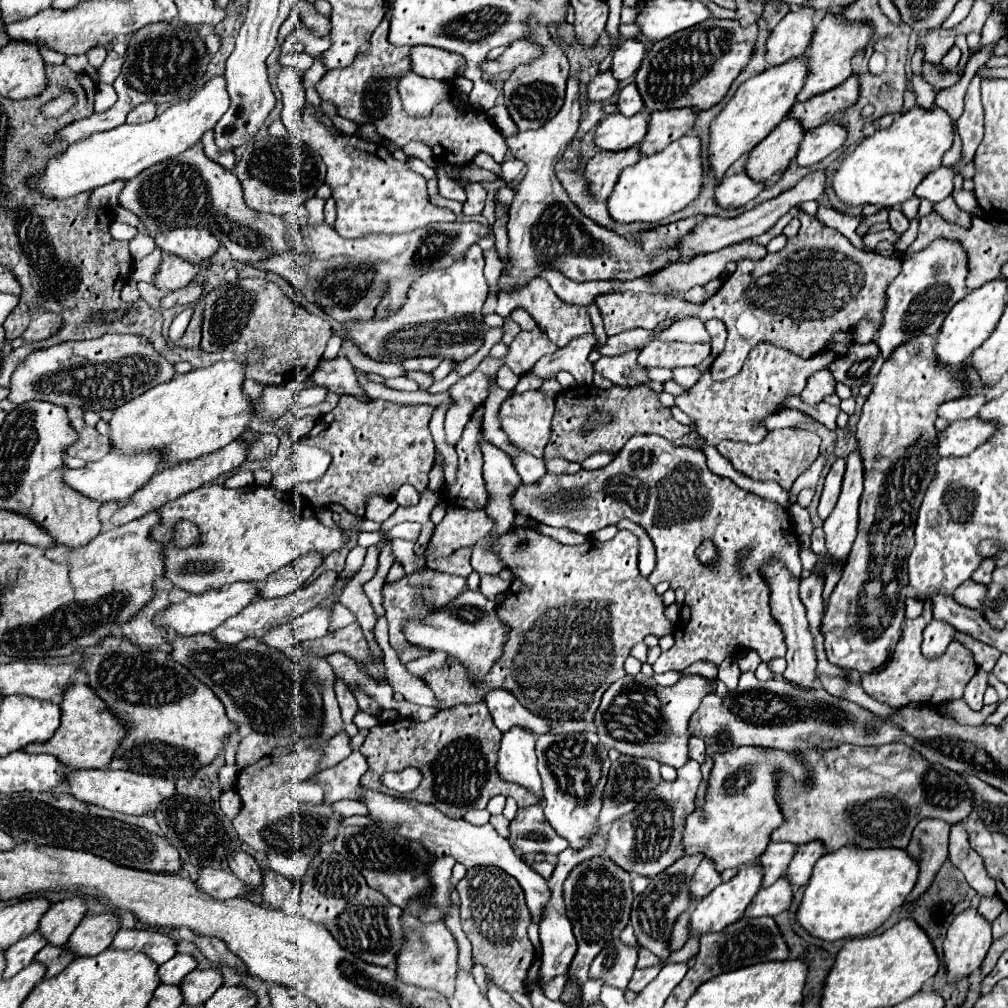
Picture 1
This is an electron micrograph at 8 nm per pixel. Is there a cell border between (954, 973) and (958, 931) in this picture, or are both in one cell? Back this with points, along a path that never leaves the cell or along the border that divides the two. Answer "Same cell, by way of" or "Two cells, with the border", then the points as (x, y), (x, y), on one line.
Same cell, by way of (951, 952)

